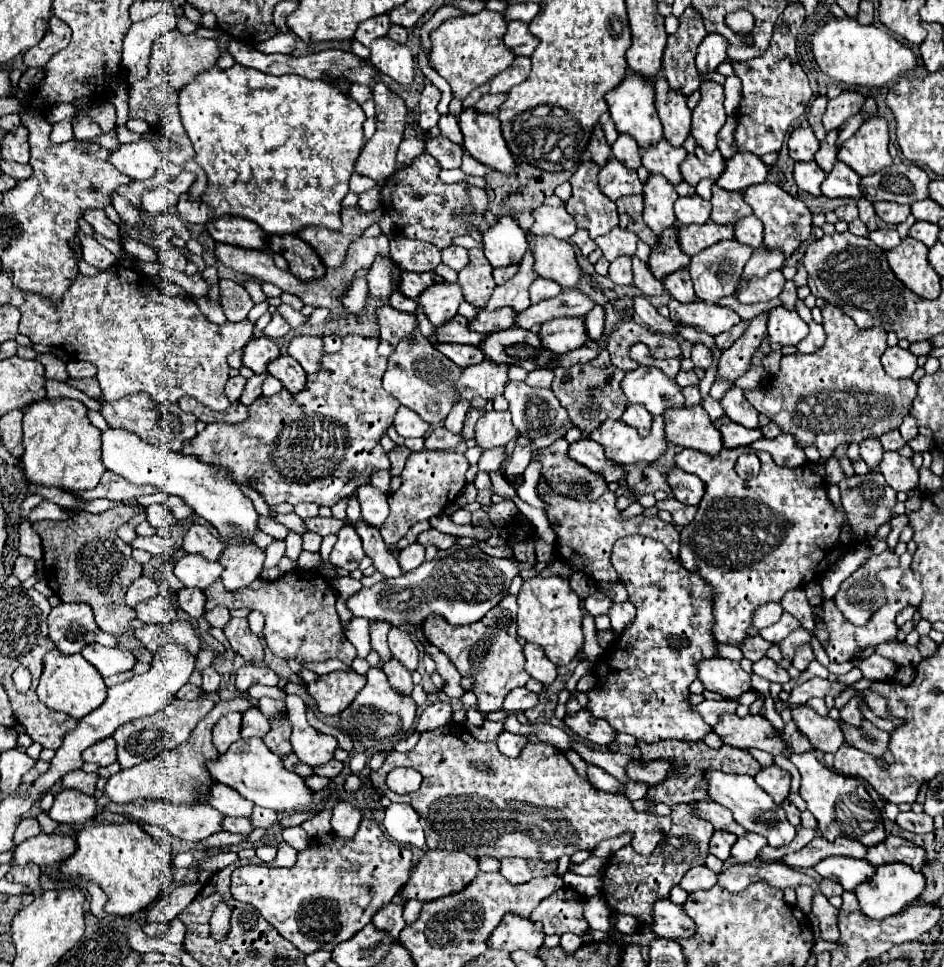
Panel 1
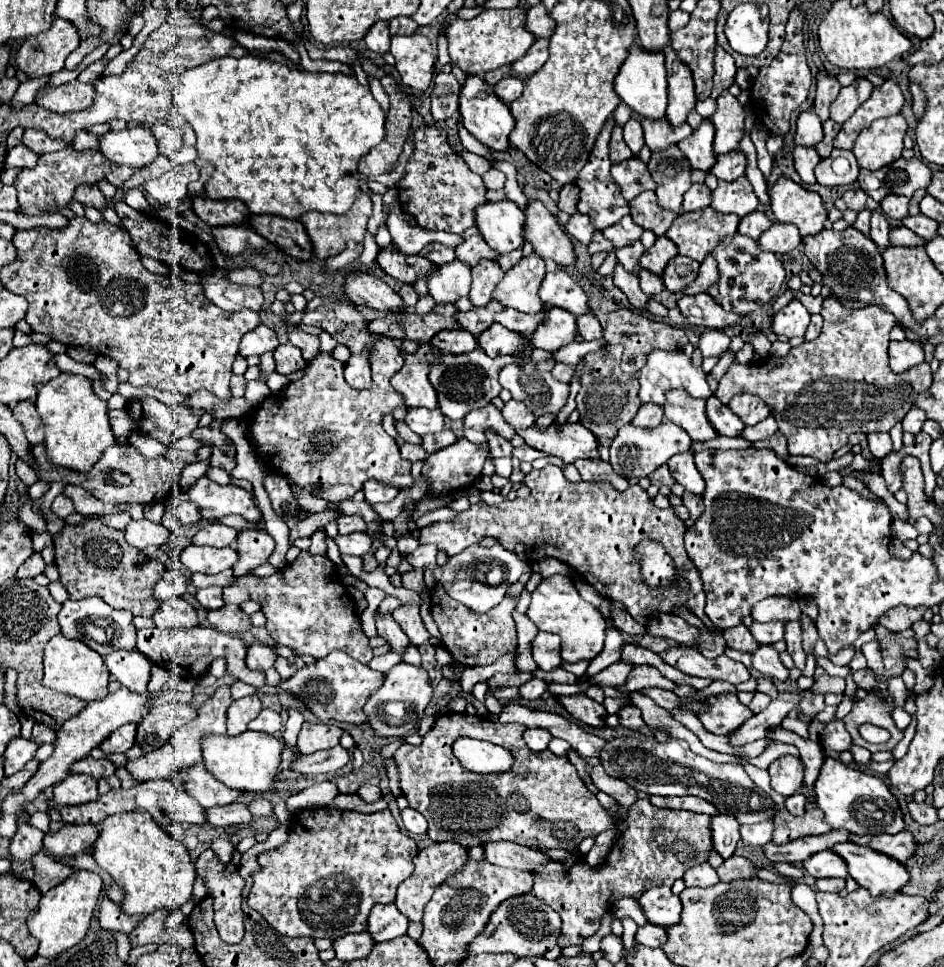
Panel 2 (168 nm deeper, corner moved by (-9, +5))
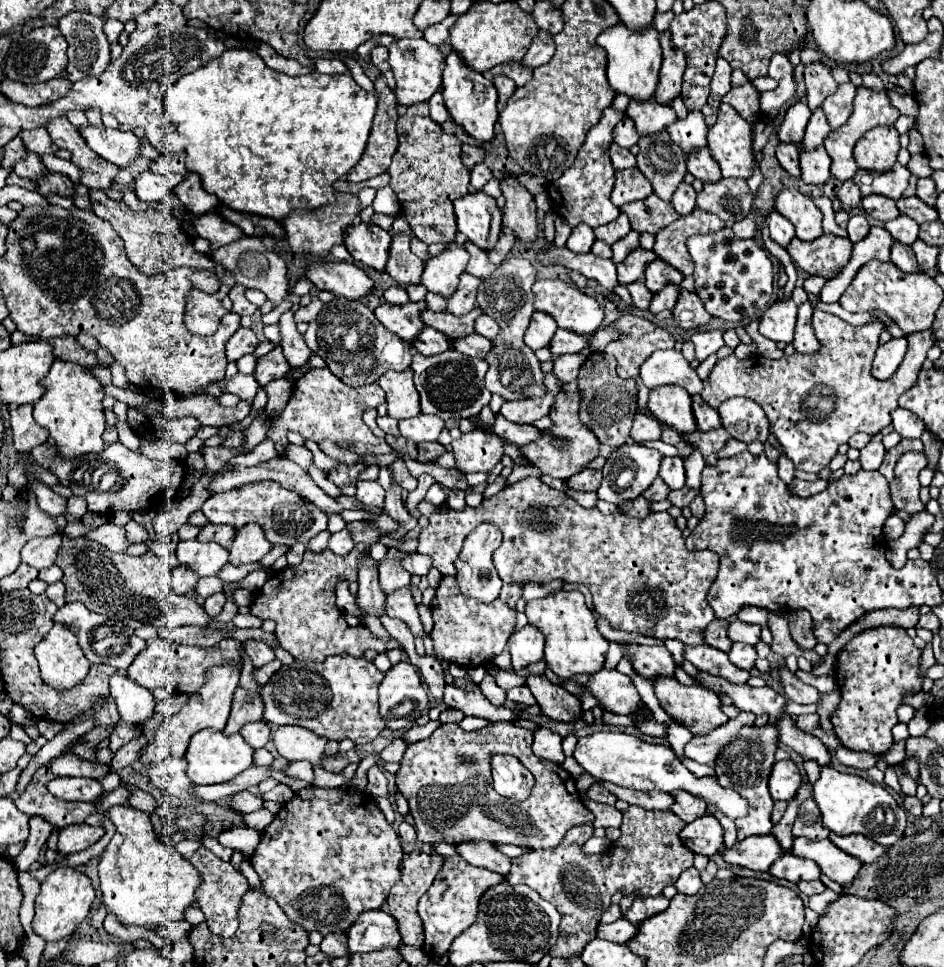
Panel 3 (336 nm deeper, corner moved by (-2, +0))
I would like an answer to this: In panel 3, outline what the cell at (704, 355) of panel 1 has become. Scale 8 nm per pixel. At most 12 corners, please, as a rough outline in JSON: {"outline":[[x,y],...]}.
{"outline":[[720,330],[696,332],[690,338],[696,358],[716,354],[725,345]]}

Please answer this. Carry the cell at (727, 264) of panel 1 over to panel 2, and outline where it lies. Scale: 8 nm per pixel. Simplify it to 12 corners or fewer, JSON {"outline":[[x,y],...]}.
{"outline":[[713,255],[701,263],[699,275],[685,295],[705,293],[719,281],[719,267]]}

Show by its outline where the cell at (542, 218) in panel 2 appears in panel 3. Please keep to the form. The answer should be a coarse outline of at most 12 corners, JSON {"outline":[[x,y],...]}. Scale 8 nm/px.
{"outline":[[508,172],[500,182],[504,226],[532,244],[534,196]]}

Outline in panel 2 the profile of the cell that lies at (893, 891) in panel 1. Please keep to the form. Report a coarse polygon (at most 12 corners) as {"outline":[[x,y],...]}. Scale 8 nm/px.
{"outline":[[839,843],[849,875],[873,897],[897,895],[907,867],[889,855]]}

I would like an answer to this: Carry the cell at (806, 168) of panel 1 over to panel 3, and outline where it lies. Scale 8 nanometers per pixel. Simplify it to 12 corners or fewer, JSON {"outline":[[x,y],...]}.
{"outline":[[780,142],[776,158],[786,172],[800,178],[796,144]]}

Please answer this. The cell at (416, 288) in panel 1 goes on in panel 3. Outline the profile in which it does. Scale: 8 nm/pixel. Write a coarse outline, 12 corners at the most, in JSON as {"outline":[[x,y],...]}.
{"outline":[[372,222],[344,232],[348,252],[362,264],[384,270],[390,232]]}

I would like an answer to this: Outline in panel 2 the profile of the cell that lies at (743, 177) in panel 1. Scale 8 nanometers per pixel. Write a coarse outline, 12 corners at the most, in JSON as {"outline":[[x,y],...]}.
{"outline":[[743,151],[717,155],[711,173],[723,181],[745,175]]}

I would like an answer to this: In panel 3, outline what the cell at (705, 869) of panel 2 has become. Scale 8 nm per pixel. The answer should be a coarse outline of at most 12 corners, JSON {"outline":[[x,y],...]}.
{"outline":[[688,868],[674,886],[682,894],[696,894],[702,886],[698,870]]}

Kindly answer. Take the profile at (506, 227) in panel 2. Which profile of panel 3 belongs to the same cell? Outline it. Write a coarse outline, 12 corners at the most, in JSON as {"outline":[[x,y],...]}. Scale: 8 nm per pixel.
{"outline":[[484,192],[452,204],[458,232],[494,248],[502,212]]}

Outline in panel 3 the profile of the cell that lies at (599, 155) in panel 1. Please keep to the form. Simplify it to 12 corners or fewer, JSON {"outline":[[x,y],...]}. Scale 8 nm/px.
{"outline":[[618,144],[610,146],[616,170],[634,168],[636,158]]}

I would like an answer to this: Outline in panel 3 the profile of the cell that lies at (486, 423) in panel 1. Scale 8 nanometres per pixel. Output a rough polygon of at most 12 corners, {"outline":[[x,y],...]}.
{"outline":[[554,394],[504,402],[500,414],[532,424],[550,412]]}

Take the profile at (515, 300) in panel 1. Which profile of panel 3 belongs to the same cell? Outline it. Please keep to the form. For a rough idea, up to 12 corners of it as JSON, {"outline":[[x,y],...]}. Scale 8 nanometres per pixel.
{"outline":[[504,260],[478,286],[478,308],[500,334],[484,386],[504,400],[544,396],[524,344],[536,268]]}

